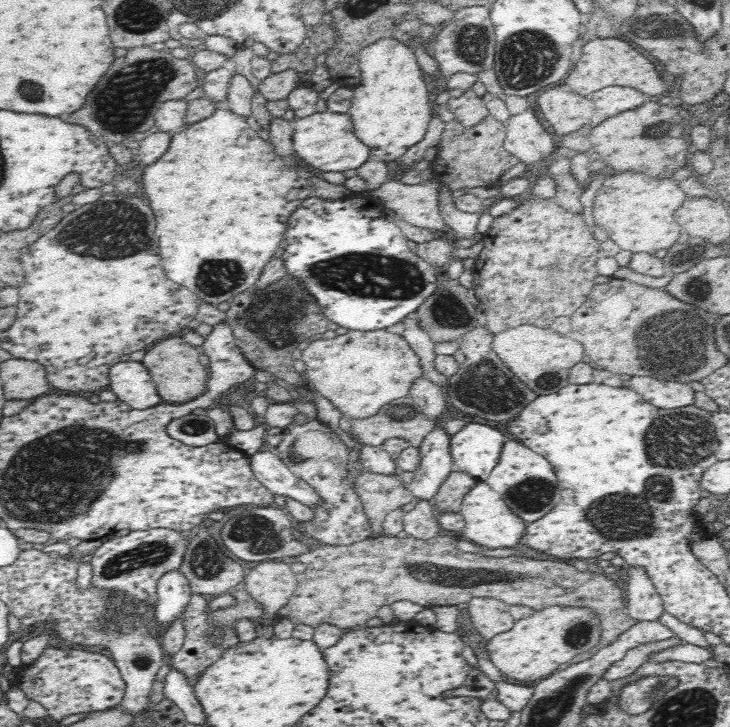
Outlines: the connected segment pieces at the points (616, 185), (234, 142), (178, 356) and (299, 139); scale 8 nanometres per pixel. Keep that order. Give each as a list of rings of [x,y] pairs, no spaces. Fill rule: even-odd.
[[[640,171],[622,172],[605,178],[597,190],[592,206],[595,224],[606,231],[622,251],[645,252],[654,255],[658,250],[677,248],[676,240],[683,231],[675,217],[676,209],[688,198],[672,178],[658,180]],[[672,184],[672,190],[670,190]],[[642,192],[646,202],[642,204]]]
[[[218,109],[212,113],[212,116],[205,118],[198,124],[188,124],[184,130],[180,130],[178,134],[172,136],[172,144],[166,150],[166,154],[144,168],[144,190],[146,190],[146,198],[150,200],[150,206],[154,210],[156,216],[156,234],[160,238],[160,258],[162,258],[162,266],[168,274],[170,280],[190,288],[195,296],[198,296],[201,301],[209,304],[219,305],[223,302],[230,302],[234,296],[248,291],[251,287],[254,288],[262,268],[272,260],[274,252],[280,248],[280,242],[284,238],[286,226],[288,226],[288,216],[296,210],[296,206],[300,206],[302,200],[306,200],[312,192],[312,186],[308,184],[307,178],[302,178],[296,170],[288,168],[284,164],[284,160],[274,152],[274,146],[266,140],[262,140],[258,136],[258,131],[254,131],[245,121],[245,117],[236,114],[230,110]]]
[[[178,336],[158,342],[146,352],[144,364],[152,374],[152,382],[158,388],[158,395],[165,403],[189,403],[206,392],[209,381],[208,368],[200,364],[200,354],[195,346]]]
[[[314,112],[314,114],[305,117],[295,118],[291,121],[291,125],[293,126],[294,154],[321,173],[342,173],[344,170],[354,170],[371,158],[370,147],[367,147],[356,137],[348,112]]]

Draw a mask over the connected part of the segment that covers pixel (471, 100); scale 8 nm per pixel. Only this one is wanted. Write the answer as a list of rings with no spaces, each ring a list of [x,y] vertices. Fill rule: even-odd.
[[[472,89],[464,91],[458,98],[449,99],[449,110],[455,115],[455,118],[470,128],[478,124],[483,118],[489,115],[486,99],[476,95]]]

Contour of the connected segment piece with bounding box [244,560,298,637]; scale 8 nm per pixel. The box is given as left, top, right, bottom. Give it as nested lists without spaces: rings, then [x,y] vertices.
[[[262,561],[250,572],[246,571],[244,584],[253,600],[260,603],[264,611],[255,623],[257,636],[273,637],[273,620],[294,594],[298,584],[297,574],[290,569],[288,563]]]

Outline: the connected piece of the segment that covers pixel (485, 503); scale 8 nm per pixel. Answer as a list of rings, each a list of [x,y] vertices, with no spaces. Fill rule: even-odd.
[[[480,480],[476,486],[464,495],[460,513],[465,520],[464,532],[460,537],[466,541],[487,548],[518,548],[524,539],[526,522],[515,515],[504,502],[502,495],[485,481]]]

